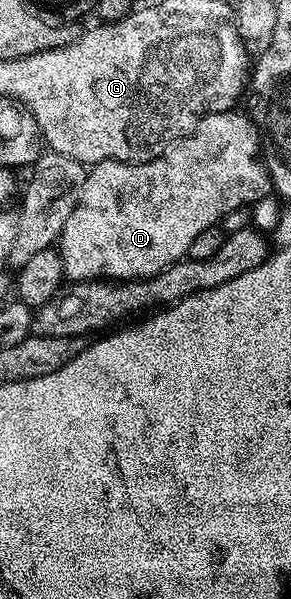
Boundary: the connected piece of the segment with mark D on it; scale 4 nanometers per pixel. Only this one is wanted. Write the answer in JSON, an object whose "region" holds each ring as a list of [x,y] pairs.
{"region":[[[238,111],[208,114],[194,132],[154,160],[143,164],[105,160],[93,165],[87,171],[78,204],[64,223],[60,237],[66,276],[74,282],[145,280],[187,259],[192,241],[204,230],[221,225],[225,216],[240,211],[245,204],[271,195],[270,171],[266,169],[258,126],[247,113],[245,116]]]}

